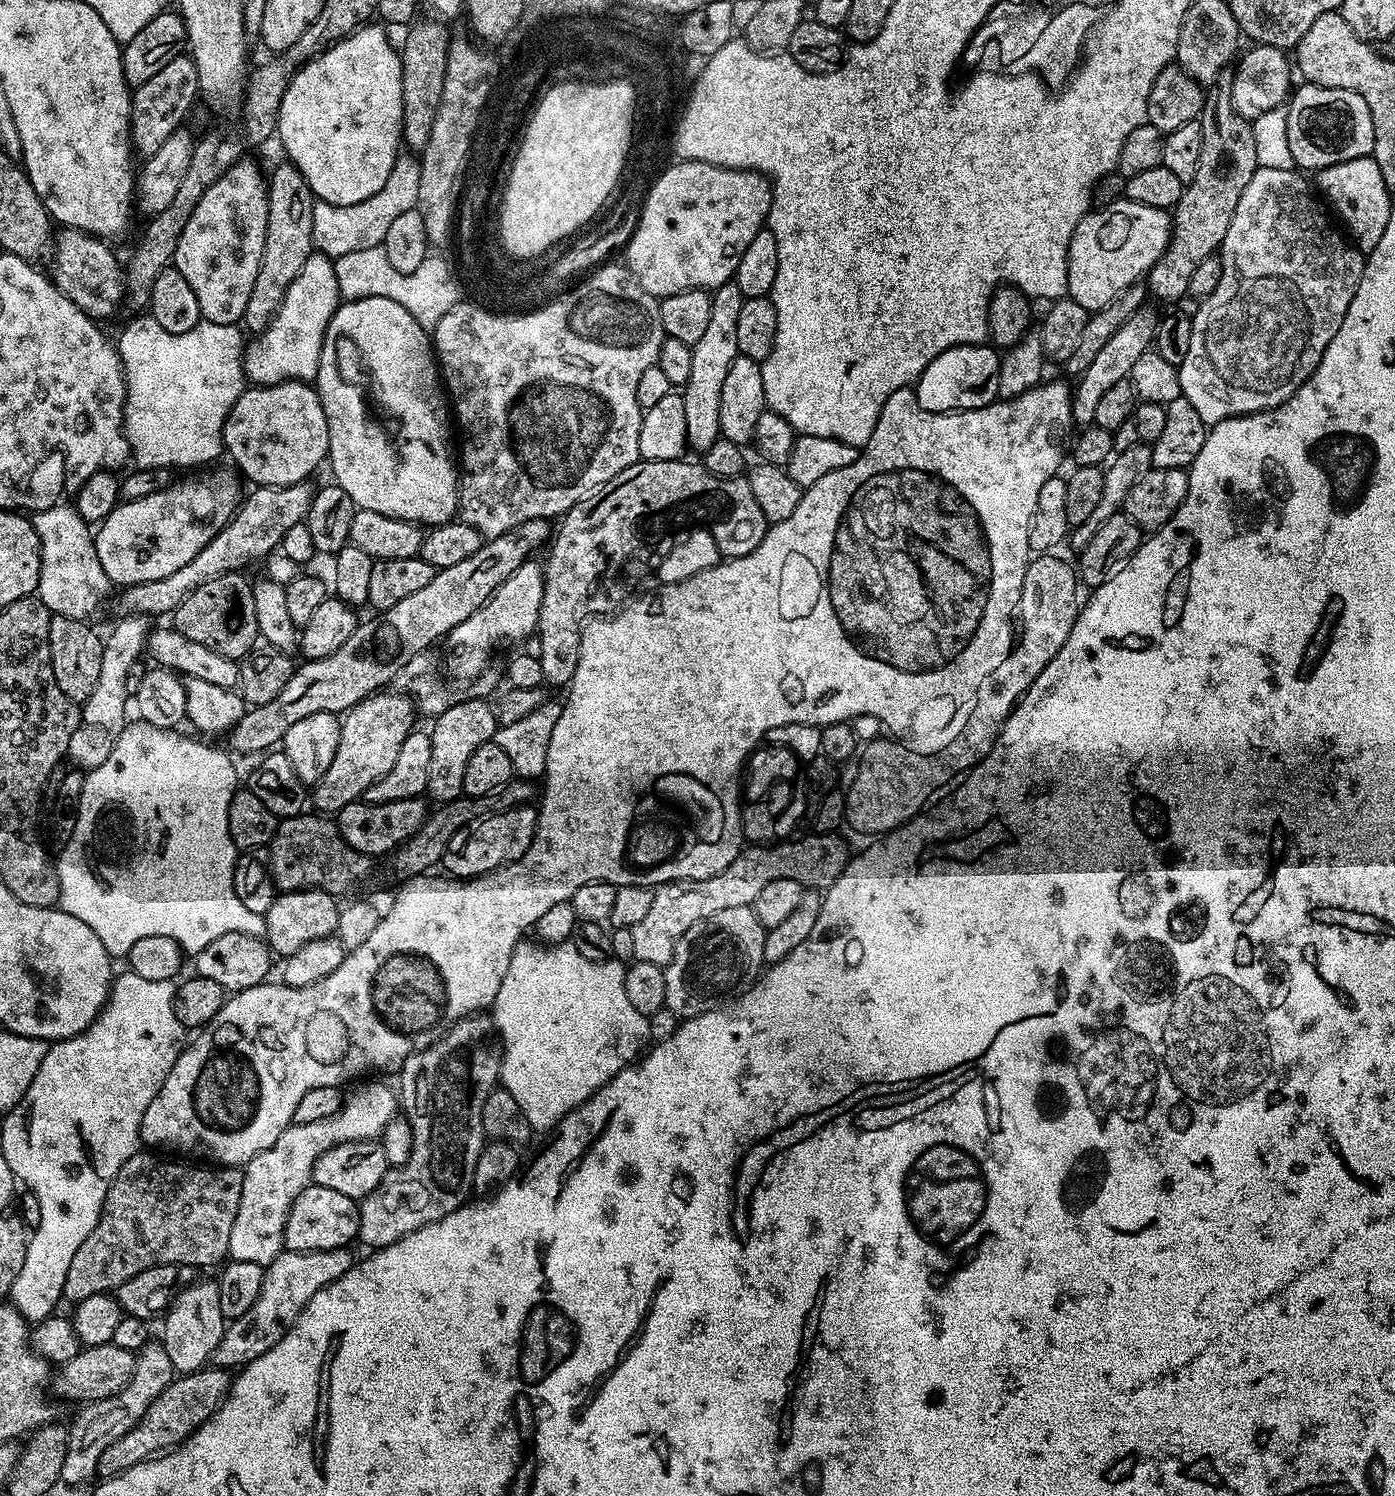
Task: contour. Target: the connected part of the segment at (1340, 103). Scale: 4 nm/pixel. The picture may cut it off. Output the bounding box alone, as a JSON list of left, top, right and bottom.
[1286,82,1374,170]

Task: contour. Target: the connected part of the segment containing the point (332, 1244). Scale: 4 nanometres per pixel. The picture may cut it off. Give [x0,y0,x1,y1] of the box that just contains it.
[284,1183,360,1252]

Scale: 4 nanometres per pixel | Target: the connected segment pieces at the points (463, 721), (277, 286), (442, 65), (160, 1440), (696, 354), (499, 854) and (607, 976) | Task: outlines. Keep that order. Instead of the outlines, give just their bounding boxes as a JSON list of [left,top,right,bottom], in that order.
[[427,699,496,804],[242,162,314,334],[400,19,450,150],[99,1366,230,1478],[682,282,745,454],[442,806,536,878],[490,942,650,1134]]

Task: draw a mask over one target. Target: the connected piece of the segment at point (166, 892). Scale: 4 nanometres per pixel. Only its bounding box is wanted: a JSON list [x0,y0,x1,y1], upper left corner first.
[55,719,264,958]

